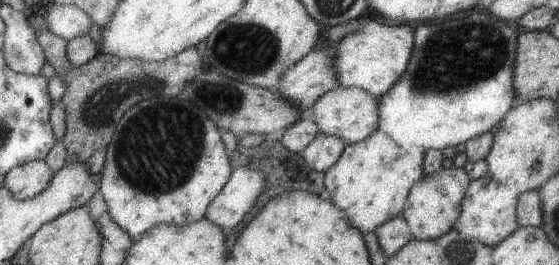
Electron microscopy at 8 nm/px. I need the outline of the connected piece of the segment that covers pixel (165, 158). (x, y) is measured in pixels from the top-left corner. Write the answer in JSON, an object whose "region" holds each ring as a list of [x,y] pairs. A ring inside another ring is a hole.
{"region":[[[151,96],[126,110],[114,128],[101,170],[101,194],[105,197],[113,222],[128,232],[134,241],[152,226],[188,225],[203,218],[209,203],[227,184],[233,169],[230,164],[231,154],[225,149],[219,132],[218,126],[195,104],[183,102],[178,96]]]}

